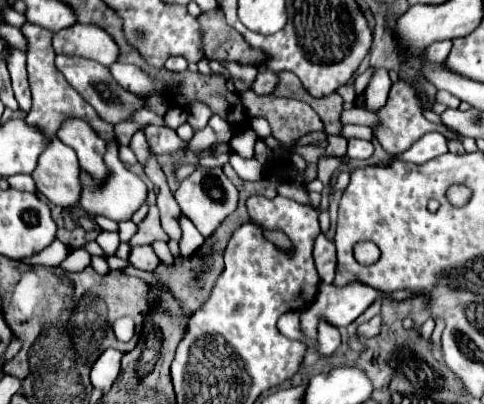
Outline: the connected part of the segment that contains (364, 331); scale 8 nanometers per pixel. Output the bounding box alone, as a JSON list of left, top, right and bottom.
[359,317,383,339]

